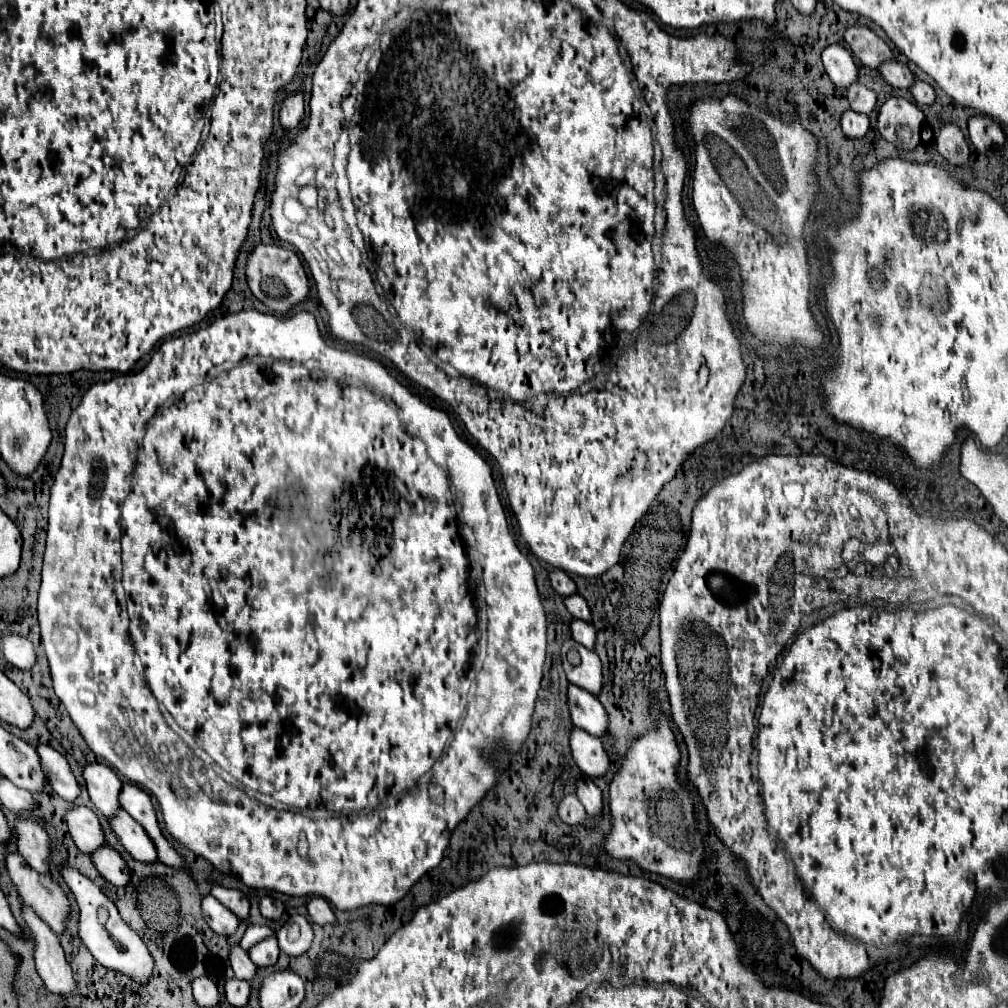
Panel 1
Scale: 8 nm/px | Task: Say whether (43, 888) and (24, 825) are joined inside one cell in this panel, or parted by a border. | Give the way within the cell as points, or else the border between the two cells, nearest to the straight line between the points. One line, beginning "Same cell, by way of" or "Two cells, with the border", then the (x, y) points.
Two cells, with the border (17, 852), (32, 869), (43, 873), (45, 876), (50, 875)

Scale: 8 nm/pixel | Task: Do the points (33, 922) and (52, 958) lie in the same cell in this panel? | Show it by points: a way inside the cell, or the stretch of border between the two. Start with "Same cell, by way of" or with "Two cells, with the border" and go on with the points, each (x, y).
Same cell, by way of (50, 940)

